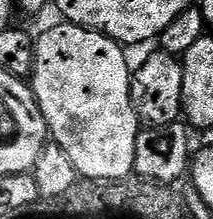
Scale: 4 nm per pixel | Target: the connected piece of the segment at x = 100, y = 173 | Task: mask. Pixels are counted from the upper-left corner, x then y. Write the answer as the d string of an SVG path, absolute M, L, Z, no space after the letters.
M59 22L45 30L36 40L36 65L30 77L30 87L46 118L49 137L74 162L77 173L84 180L122 181L134 172L134 146L142 121L132 105L132 73L128 72L123 47L90 28Z

